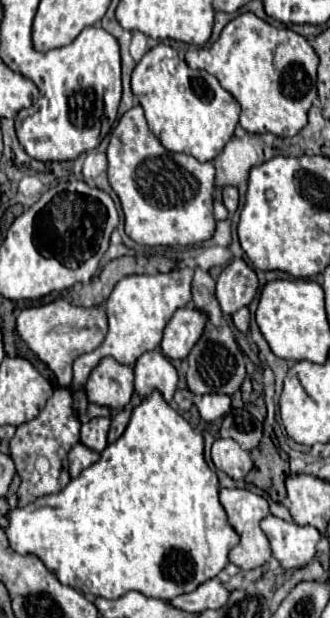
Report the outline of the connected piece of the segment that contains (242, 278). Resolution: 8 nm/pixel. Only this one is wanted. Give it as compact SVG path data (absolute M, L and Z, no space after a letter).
M233 259L217 279L217 301L223 313L233 315L253 301L257 289L257 273L243 259Z

